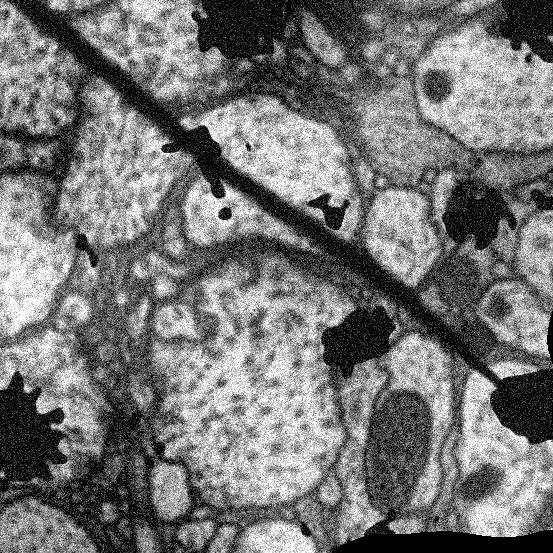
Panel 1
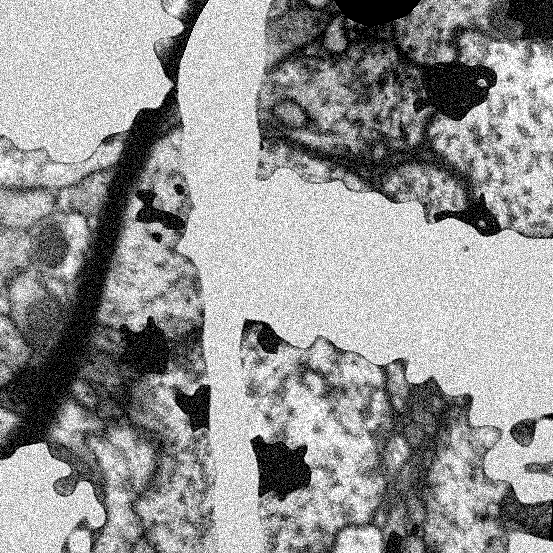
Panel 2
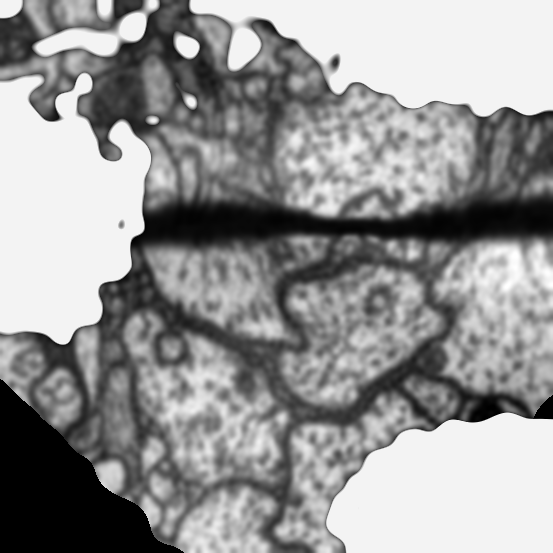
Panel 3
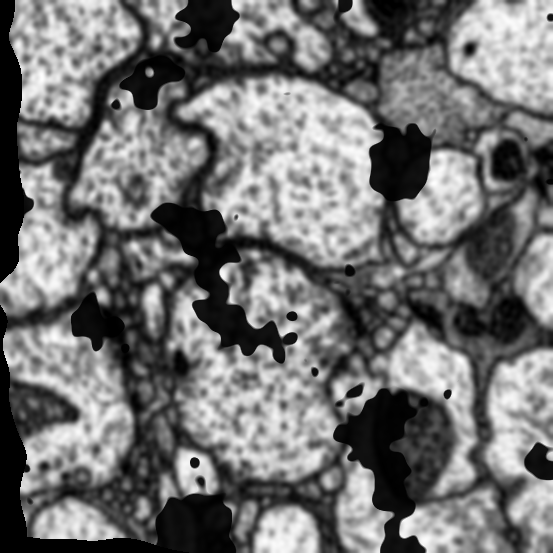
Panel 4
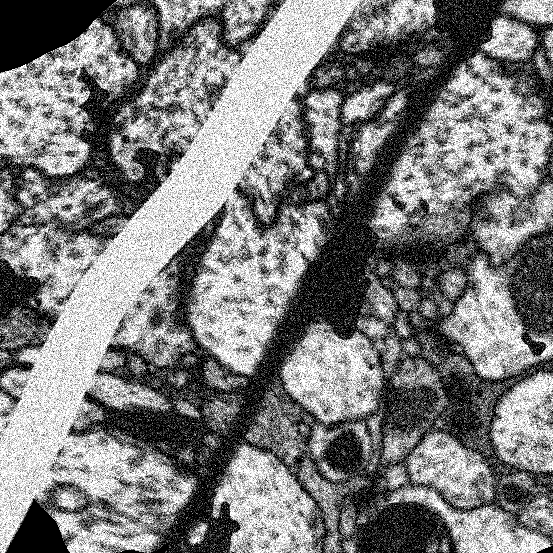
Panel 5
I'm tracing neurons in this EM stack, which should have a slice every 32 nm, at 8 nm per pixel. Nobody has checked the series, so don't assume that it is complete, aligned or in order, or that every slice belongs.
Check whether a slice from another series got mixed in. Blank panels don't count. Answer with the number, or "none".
none

